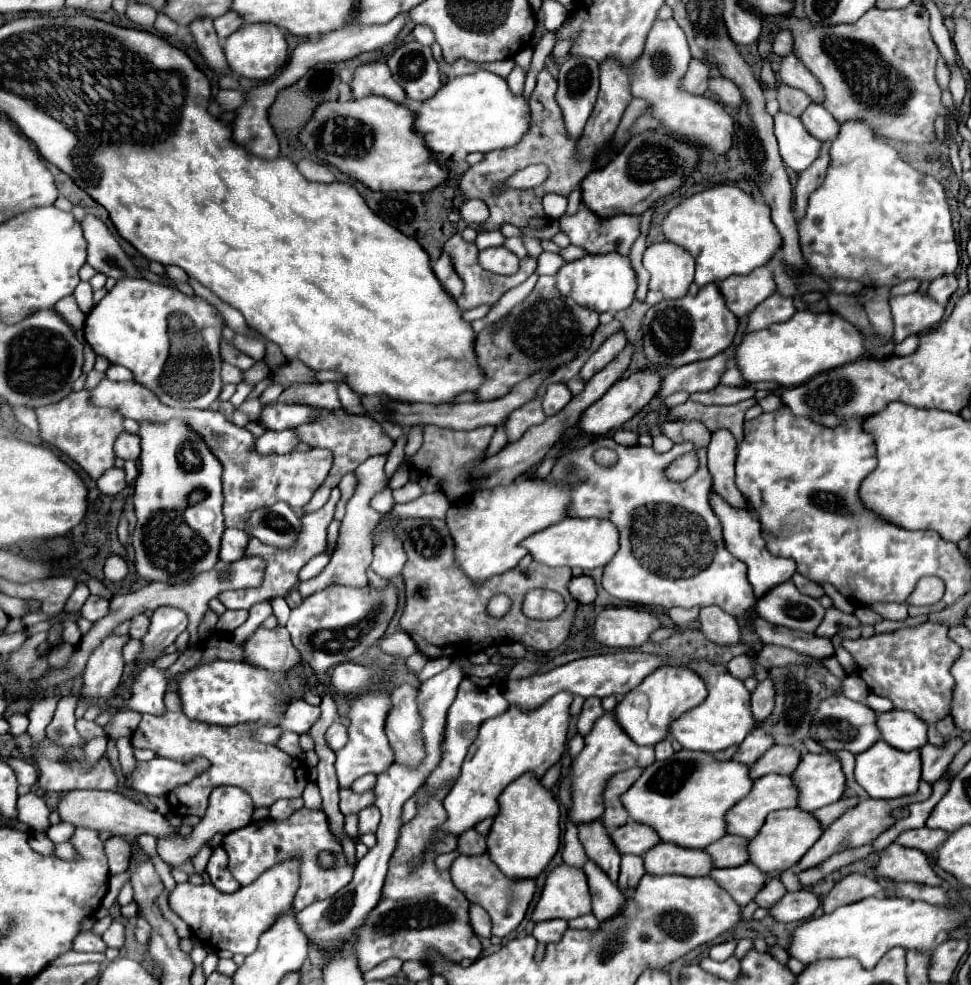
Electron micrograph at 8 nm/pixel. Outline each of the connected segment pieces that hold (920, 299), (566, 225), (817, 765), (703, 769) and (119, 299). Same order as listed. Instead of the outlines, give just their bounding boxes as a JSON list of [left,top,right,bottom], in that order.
[[890,292,944,342],[560,204,640,254],[792,754,846,812],[620,750,752,848],[84,278,224,408]]

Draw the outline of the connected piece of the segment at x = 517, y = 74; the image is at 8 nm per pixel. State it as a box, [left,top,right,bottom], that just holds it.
[506,68,526,96]

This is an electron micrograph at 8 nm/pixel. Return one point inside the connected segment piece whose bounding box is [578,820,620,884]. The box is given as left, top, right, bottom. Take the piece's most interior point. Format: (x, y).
(599, 848)

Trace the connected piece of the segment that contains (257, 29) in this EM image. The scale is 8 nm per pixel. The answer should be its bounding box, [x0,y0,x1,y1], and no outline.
[224,24,288,82]

